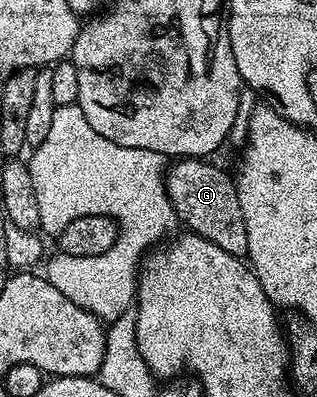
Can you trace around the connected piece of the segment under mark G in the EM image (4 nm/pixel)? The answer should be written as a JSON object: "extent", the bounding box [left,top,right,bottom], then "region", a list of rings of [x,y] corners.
{"extent":[167,157,250,260],"region":[[[180,157],[167,168],[168,202],[171,210],[193,234],[214,241],[234,257],[247,260],[250,237],[246,233],[246,217],[242,217],[242,201],[238,201],[236,180],[204,157]]]}

